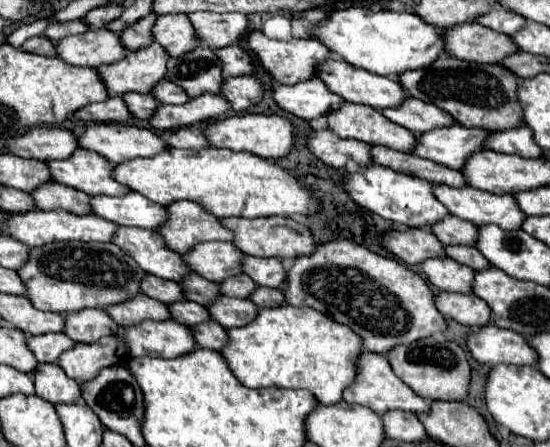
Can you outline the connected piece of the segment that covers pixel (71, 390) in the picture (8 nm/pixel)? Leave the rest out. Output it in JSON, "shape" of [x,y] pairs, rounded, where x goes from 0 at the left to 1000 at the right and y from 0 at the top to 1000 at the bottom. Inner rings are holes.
{"shape":[[[71,814],[60,850],[67,886],[93,904],[133,904],[147,890],[147,859],[129,850],[104,814]]]}

